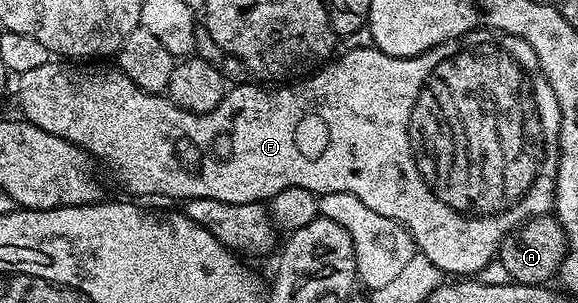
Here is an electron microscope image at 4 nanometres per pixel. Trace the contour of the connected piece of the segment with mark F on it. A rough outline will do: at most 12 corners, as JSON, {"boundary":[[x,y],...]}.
{"boundary":[[346,49],[206,114],[16,79],[126,195],[350,193],[447,276],[553,210],[535,52]]}

